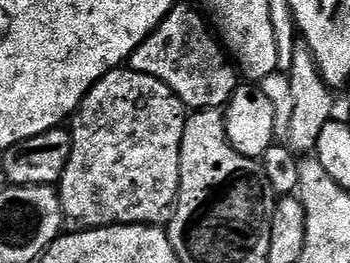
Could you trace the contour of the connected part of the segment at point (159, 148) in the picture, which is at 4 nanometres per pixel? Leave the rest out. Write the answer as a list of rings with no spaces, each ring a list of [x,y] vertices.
[[[129,67],[105,73],[86,92],[72,118],[72,155],[62,172],[62,180],[56,186],[65,228],[83,233],[113,225],[165,226],[178,203],[180,143],[184,143],[187,116],[188,110],[182,100],[160,79],[140,75]]]

